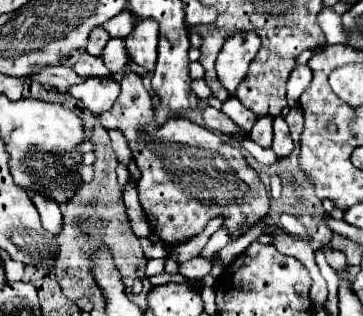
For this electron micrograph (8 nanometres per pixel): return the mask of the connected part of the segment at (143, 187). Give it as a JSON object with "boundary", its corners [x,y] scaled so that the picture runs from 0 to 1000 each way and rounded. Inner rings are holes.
{"boundary":[[[342,231],[336,256],[331,256],[331,301],[320,313],[320,332],[309,332],[303,351],[281,358],[281,396],[292,408],[336,415],[353,446],[364,497],[391,547],[391,560],[380,573],[380,630],[402,674],[408,712],[419,718],[419,744],[435,763],[446,763],[452,775],[474,775],[474,782],[529,763],[540,744],[551,744],[562,731],[562,718],[573,712],[579,693],[606,687],[606,680],[617,687],[617,718],[628,725],[628,737],[645,744],[650,706],[656,706],[645,687],[667,687],[672,712],[689,718],[738,674],[738,649],[744,649],[738,611],[733,611],[722,573],[711,566],[705,541],[678,516],[661,472],[639,465],[601,421],[590,421],[567,402],[551,402],[507,370],[463,370],[452,396],[430,396],[424,377],[430,377],[430,364],[424,364],[424,339],[419,339],[419,301],[397,282],[391,244],[380,231]],[[683,598],[700,604],[700,623],[678,617]],[[496,687],[523,687],[523,693],[512,693],[512,706],[496,718]]]}

